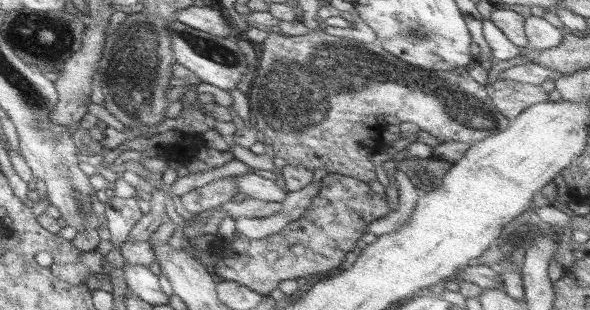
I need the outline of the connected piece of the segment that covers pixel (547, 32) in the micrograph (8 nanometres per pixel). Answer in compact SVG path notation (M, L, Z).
M537 16L525 18L523 30L525 30L525 40L527 40L523 46L525 50L551 50L567 34L567 30L557 30Z

